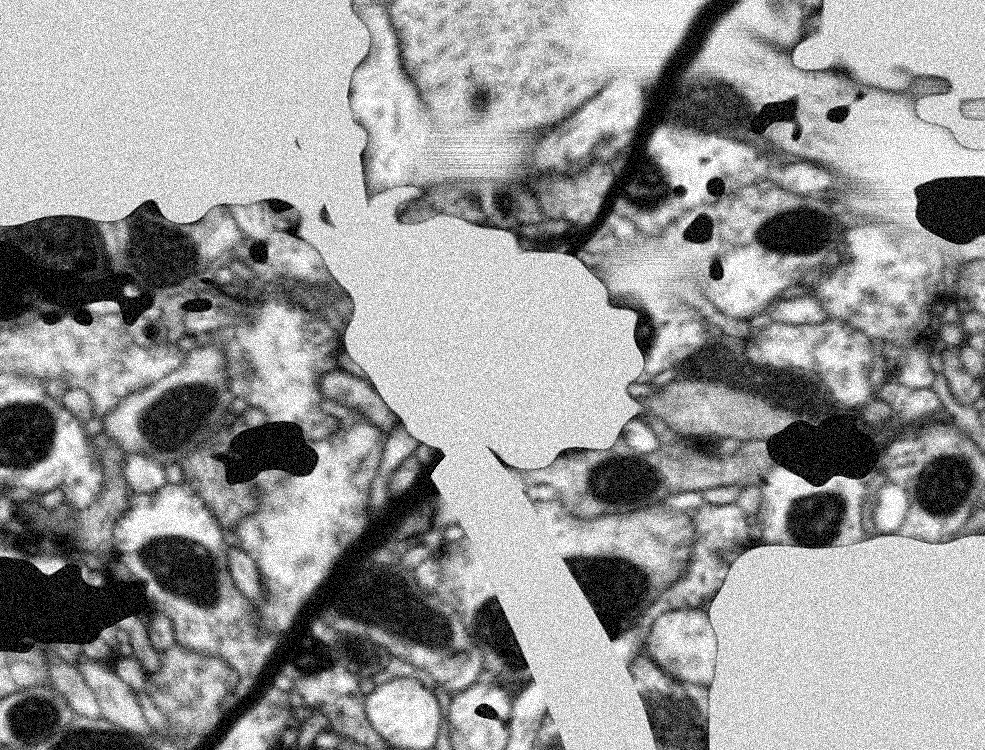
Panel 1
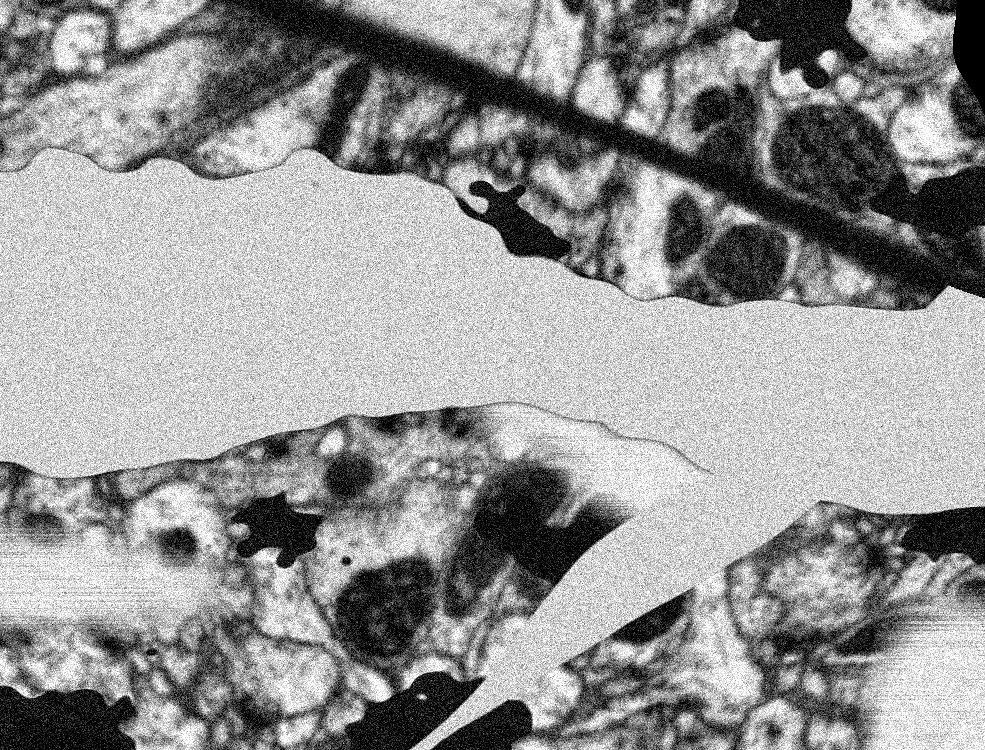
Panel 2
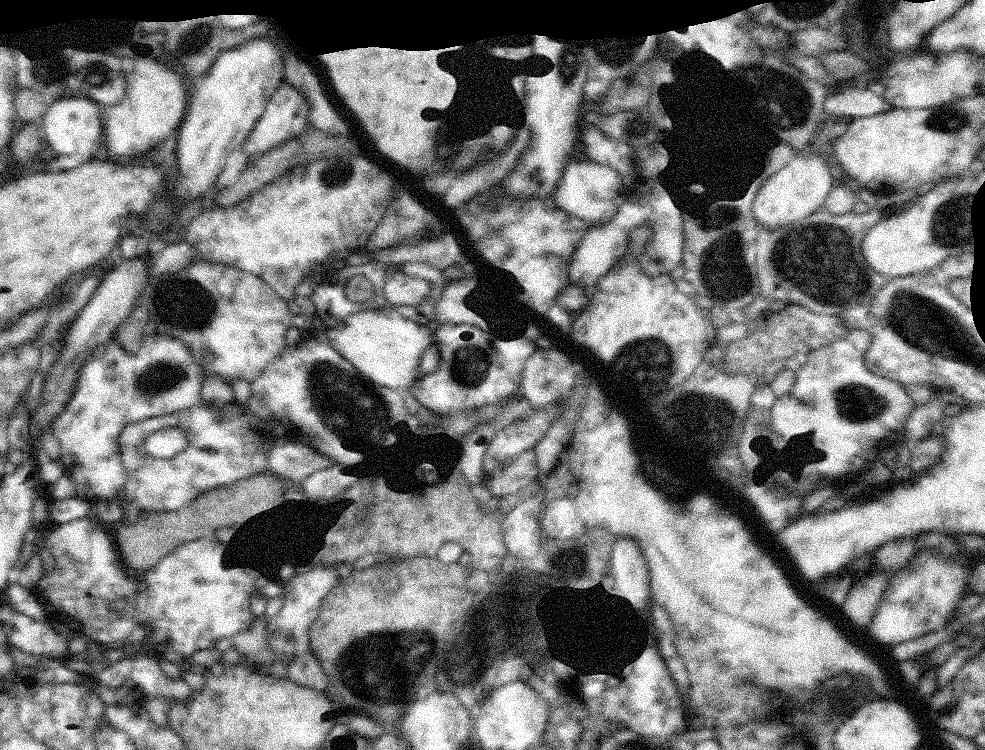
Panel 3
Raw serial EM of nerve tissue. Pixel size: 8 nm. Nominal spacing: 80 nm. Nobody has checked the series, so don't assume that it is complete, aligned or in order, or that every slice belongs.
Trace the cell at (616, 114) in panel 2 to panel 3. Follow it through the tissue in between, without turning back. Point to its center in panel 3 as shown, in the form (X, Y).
(590, 191)

